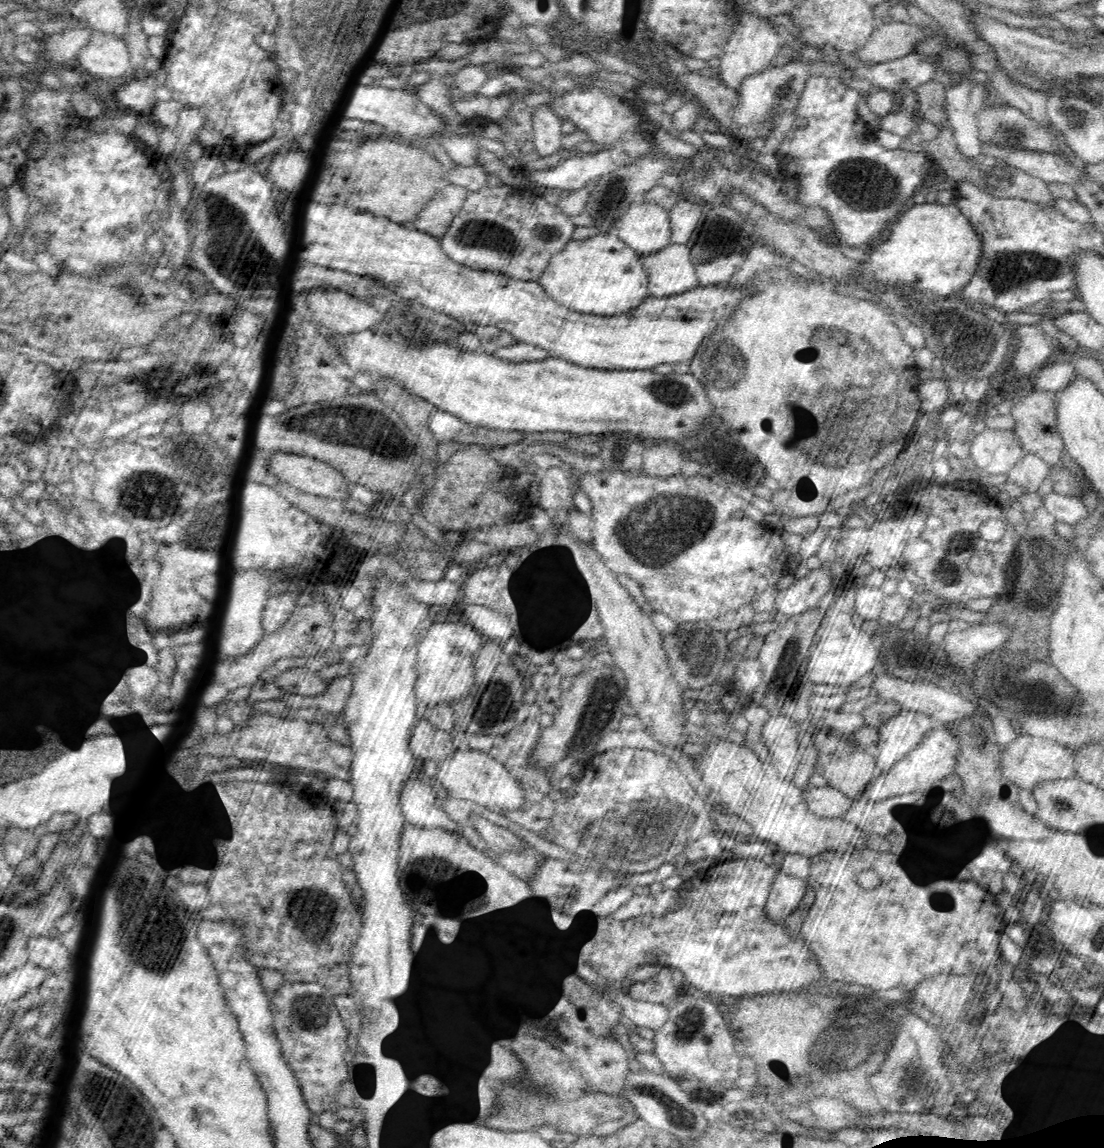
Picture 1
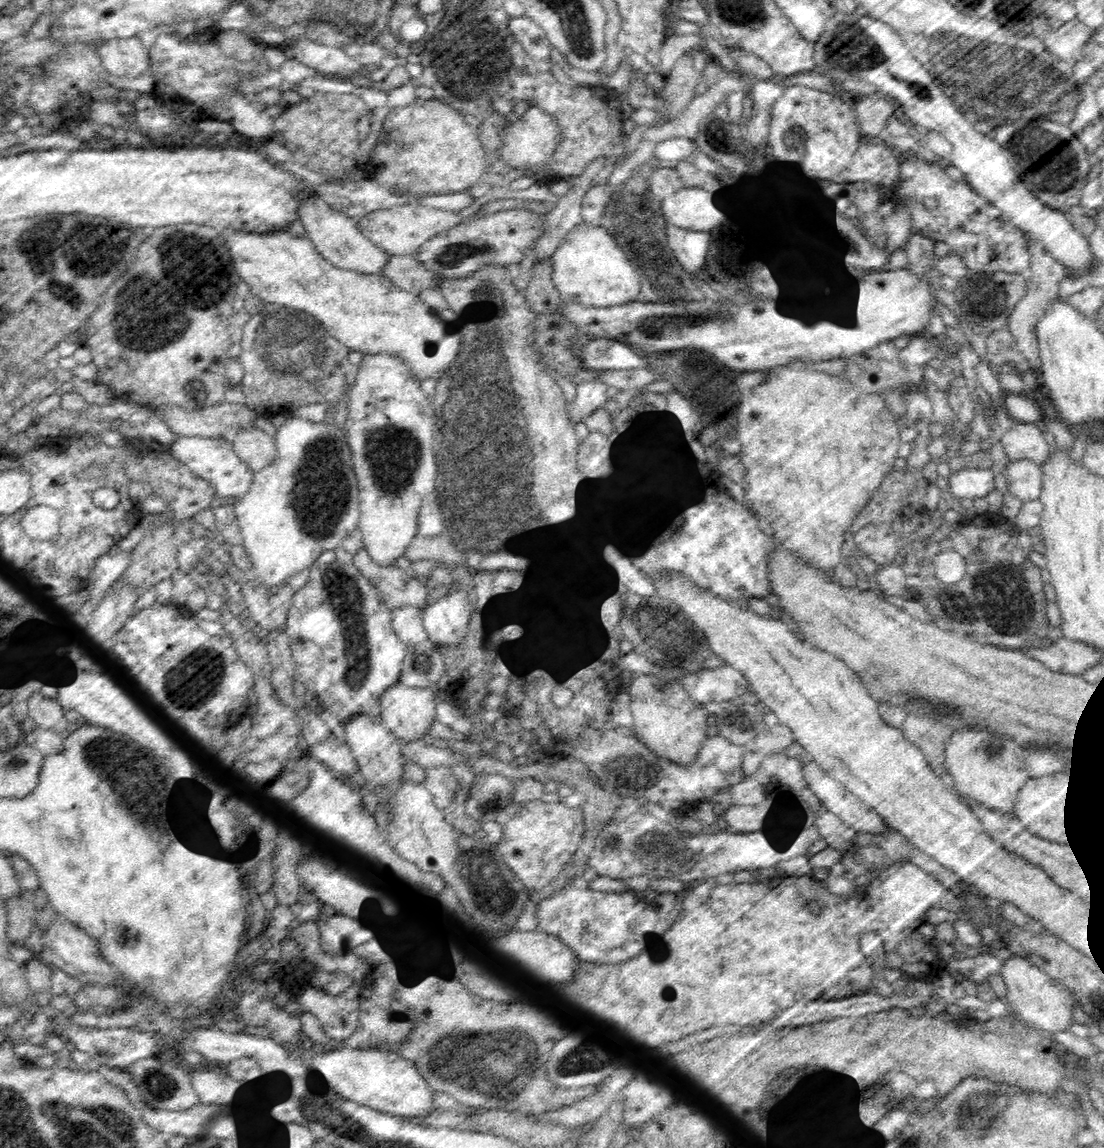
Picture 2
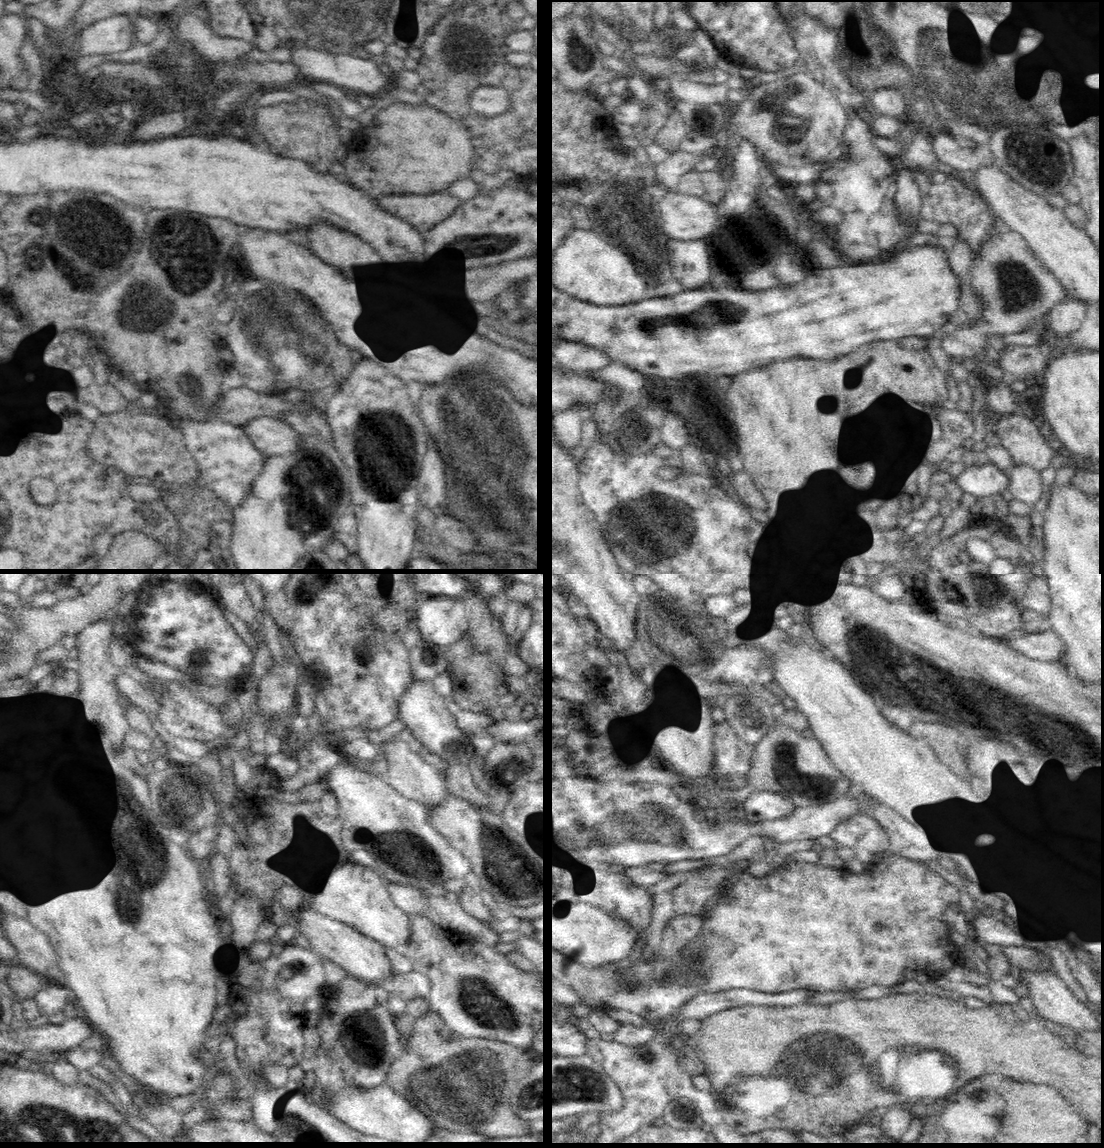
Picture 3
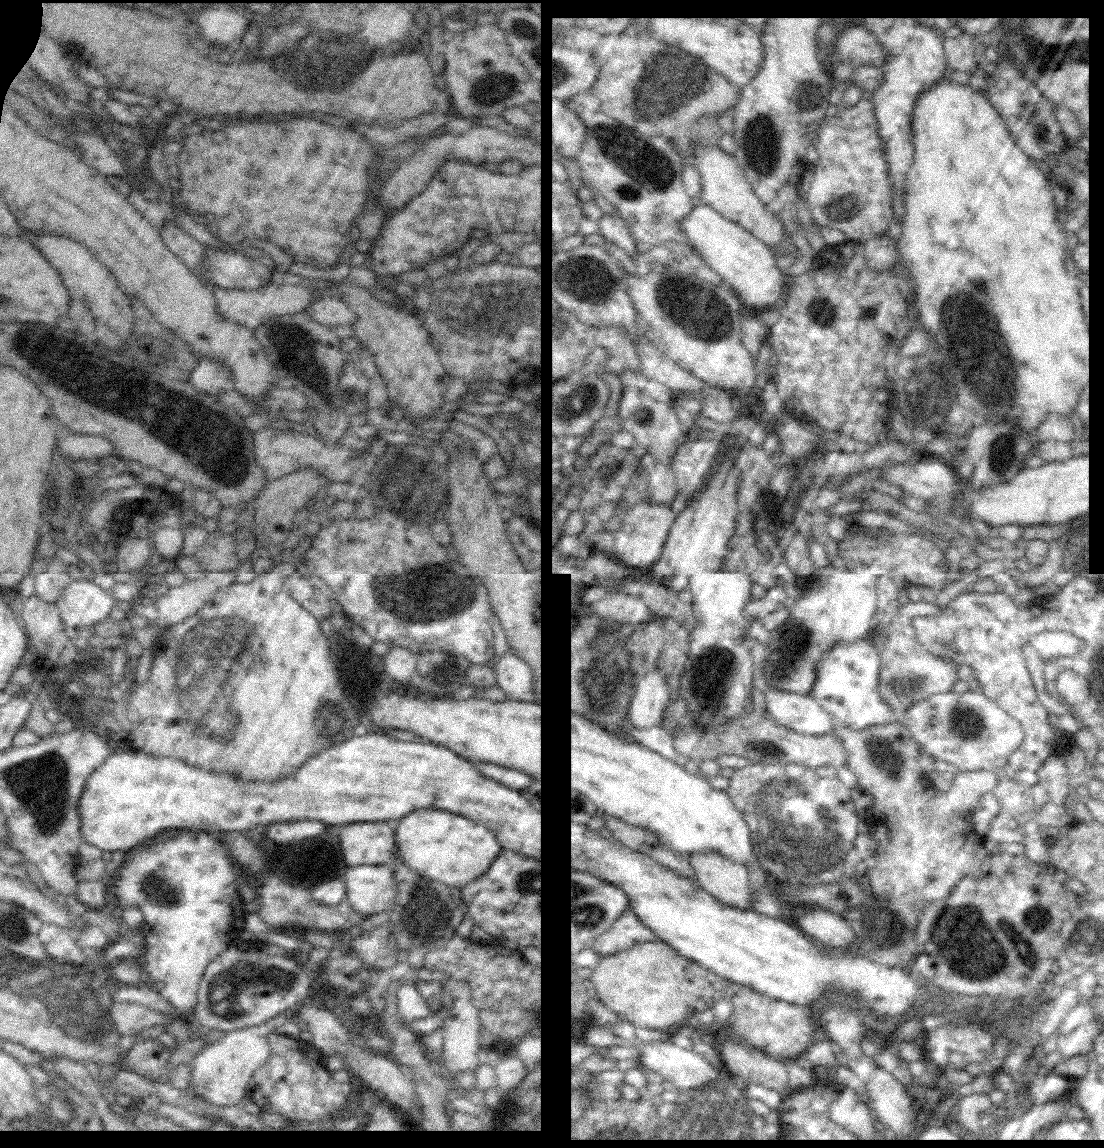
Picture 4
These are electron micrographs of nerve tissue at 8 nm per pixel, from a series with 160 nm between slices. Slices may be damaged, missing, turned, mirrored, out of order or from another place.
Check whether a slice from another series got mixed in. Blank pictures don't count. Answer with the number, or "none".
none

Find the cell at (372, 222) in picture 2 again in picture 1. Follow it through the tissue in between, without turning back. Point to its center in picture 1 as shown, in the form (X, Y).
(436, 219)

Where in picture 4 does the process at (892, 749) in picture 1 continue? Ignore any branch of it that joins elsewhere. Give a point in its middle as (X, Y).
(210, 375)

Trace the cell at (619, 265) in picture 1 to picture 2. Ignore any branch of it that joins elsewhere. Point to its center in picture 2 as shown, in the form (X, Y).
(589, 269)

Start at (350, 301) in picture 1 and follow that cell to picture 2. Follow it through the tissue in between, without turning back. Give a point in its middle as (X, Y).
(338, 239)

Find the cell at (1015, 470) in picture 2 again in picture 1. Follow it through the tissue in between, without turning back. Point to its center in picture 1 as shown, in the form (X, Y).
(1030, 474)

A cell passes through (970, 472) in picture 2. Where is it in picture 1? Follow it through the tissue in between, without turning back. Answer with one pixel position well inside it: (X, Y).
(997, 451)

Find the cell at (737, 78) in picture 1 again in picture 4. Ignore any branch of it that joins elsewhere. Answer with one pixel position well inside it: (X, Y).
(220, 1073)

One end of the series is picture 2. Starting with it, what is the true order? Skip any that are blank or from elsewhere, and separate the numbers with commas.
2, 3, 4, 1

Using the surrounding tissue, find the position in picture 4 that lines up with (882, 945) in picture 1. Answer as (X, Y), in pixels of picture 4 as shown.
(279, 153)

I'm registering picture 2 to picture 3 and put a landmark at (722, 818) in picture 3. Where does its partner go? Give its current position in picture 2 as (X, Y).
(716, 836)

